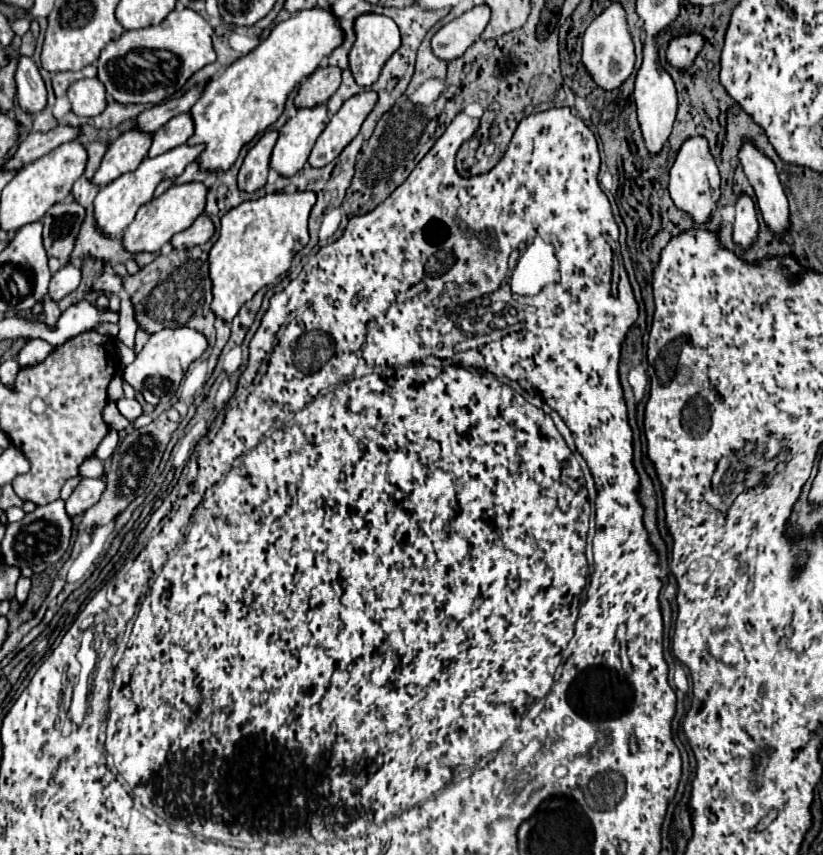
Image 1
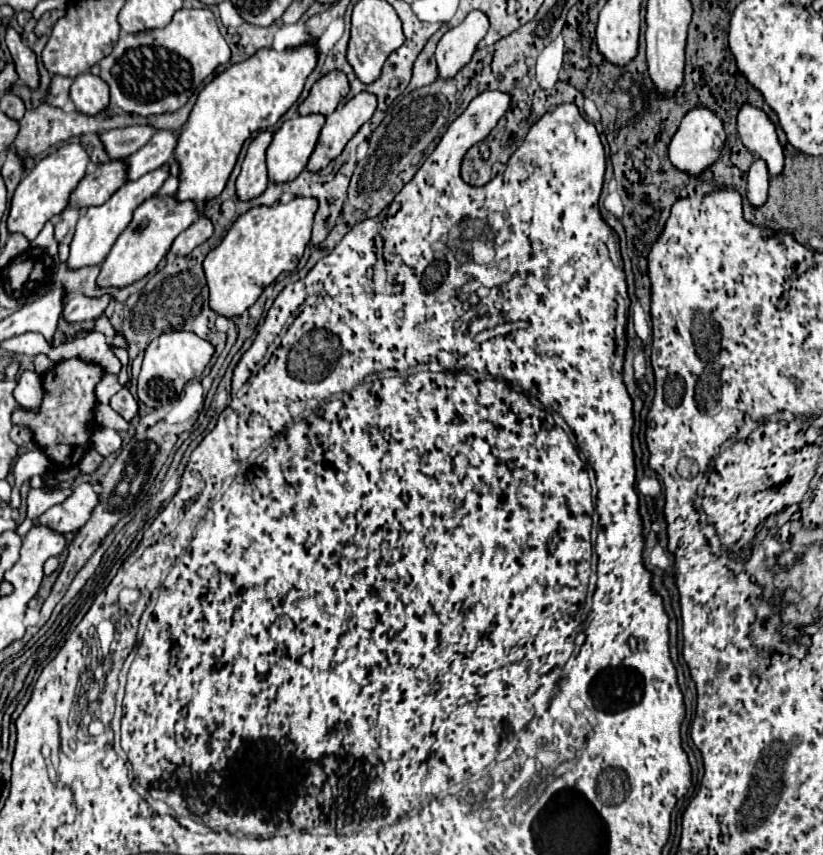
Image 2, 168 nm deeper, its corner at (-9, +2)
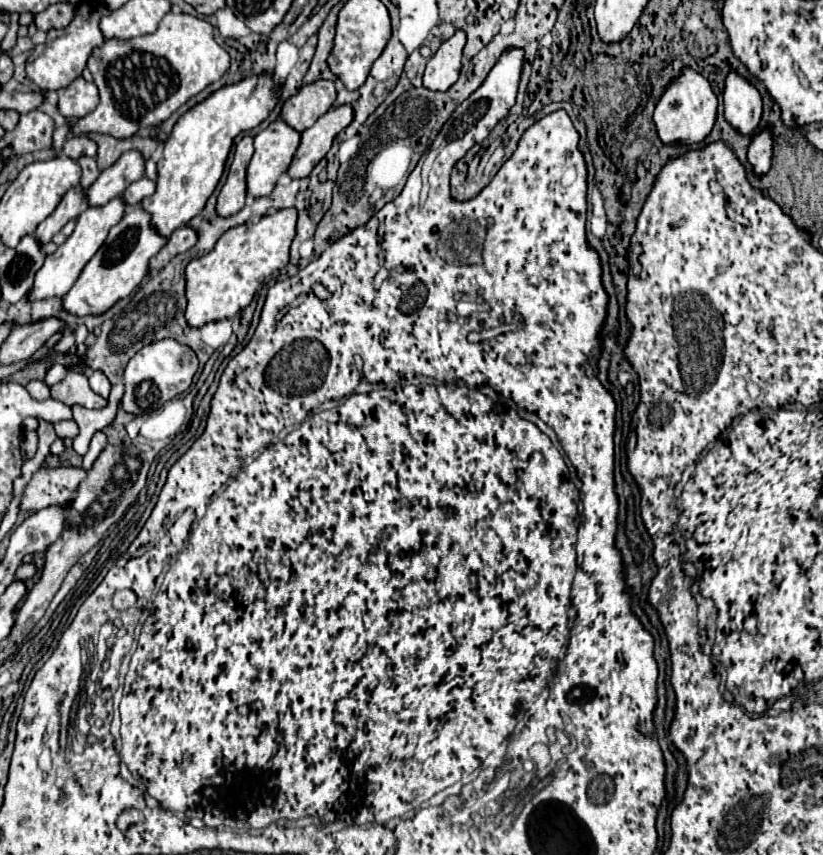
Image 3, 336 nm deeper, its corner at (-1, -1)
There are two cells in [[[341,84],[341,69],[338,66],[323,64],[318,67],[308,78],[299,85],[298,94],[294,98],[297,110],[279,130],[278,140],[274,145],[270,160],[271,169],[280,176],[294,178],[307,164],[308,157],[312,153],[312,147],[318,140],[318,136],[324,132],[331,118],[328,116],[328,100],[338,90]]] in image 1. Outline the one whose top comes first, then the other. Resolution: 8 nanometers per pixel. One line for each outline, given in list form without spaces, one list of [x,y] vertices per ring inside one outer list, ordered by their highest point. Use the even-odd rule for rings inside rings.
[[[325,63],[302,81],[294,104],[300,109],[328,103],[340,84],[341,69]]]
[[[327,103],[297,109],[279,130],[270,160],[271,169],[280,176],[294,178],[307,164],[314,143],[330,120]]]

